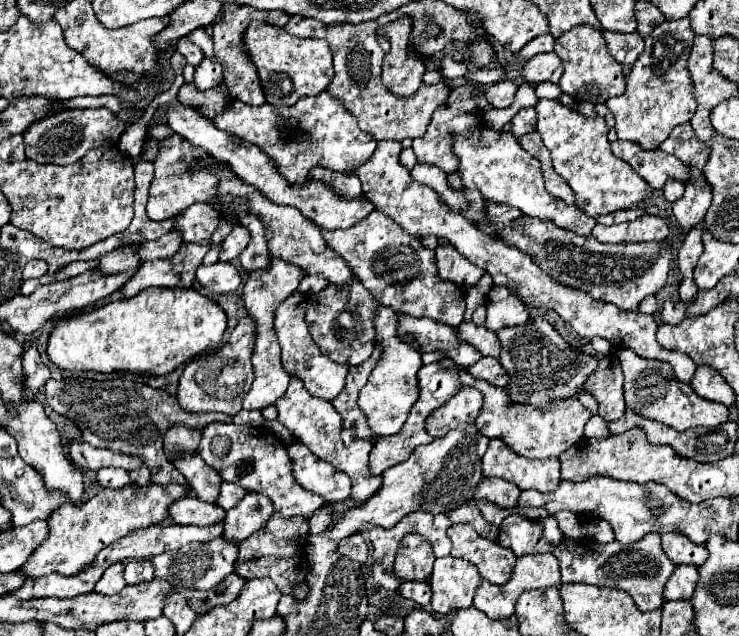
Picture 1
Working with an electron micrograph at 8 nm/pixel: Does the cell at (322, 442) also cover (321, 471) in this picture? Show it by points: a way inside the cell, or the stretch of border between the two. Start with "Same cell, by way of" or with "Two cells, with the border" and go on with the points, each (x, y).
Two cells, with the border (293, 438), (303, 442), (317, 458), (328, 462), (338, 471), (349, 475), (352, 482), (350, 497)

